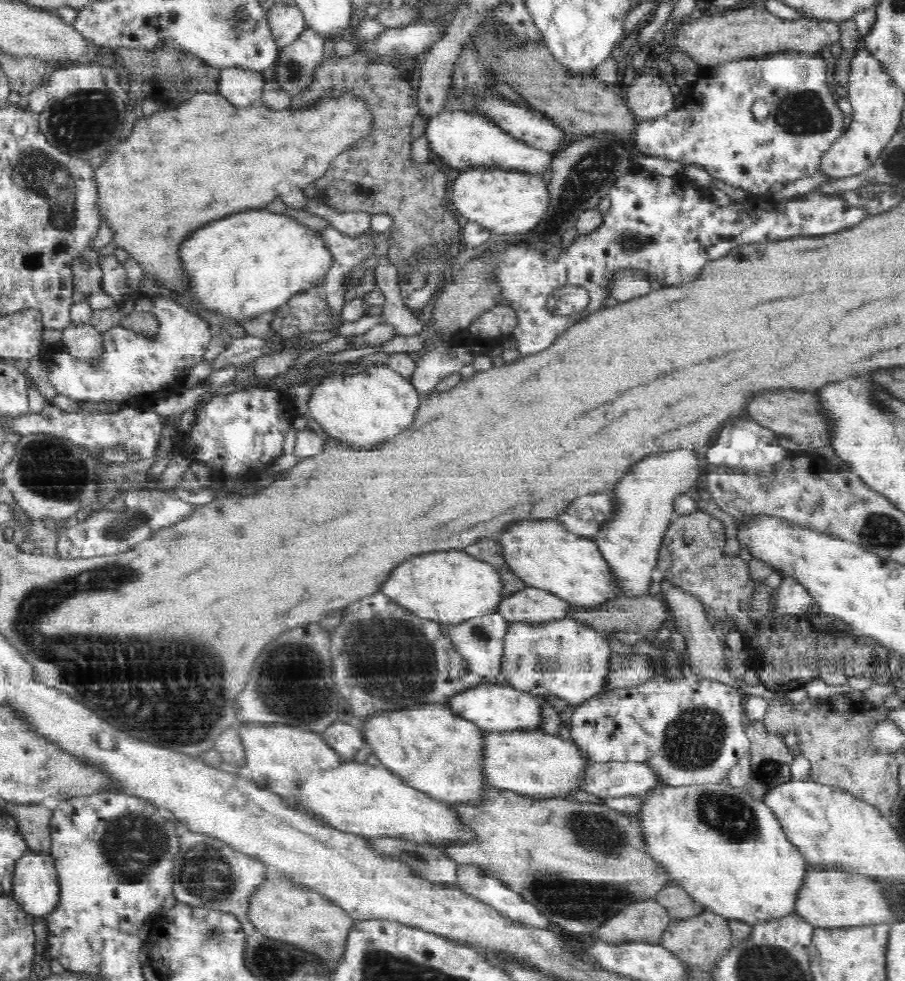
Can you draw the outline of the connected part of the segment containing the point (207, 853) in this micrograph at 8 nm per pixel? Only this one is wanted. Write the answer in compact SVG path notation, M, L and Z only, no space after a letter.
M188 828L180 831L180 848L175 856L173 895L180 902L203 909L230 913L240 922L249 919L251 896L266 879L268 864L236 850L230 843Z

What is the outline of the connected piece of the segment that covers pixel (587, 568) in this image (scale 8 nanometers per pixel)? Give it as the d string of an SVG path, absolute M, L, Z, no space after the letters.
M520 522L504 532L502 544L506 564L524 578L528 587L549 590L573 605L589 609L628 598L628 590L621 586L615 570L601 553L595 539L570 532L562 522Z

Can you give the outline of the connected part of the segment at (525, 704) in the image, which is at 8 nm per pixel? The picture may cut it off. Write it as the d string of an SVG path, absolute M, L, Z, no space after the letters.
M491 681L486 685L478 685L468 689L462 694L457 694L448 705L452 713L474 721L484 731L490 732L512 732L512 731L536 731L544 724L543 700L529 692L518 690L511 685L495 684Z

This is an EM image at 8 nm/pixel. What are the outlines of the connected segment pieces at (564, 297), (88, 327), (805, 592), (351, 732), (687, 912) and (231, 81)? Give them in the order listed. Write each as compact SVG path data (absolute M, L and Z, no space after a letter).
M564 285L555 288L548 296L546 312L556 316L567 317L584 311L589 304L586 289L578 285Z
M70 322L63 328L63 347L67 345L67 350L76 358L92 360L100 356L102 351L102 341L100 332L89 322Z
M784 576L777 590L777 609L786 614L808 610L814 597L810 591L795 577Z
M338 718L324 728L322 735L324 740L345 758L346 763L352 761L356 752L365 745L363 733L353 720L351 724L347 724Z
M680 885L665 886L655 898L671 916L672 921L682 921L702 914L706 907L696 902Z
M236 68L220 69L217 78L217 93L237 107L255 104L262 92L261 74Z

